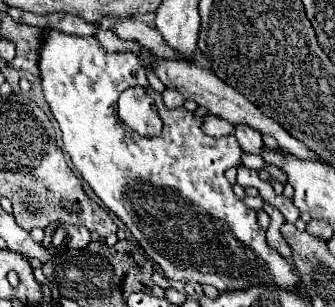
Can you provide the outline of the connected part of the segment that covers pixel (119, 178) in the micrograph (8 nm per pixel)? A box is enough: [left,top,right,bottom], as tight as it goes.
[40,29,300,291]

